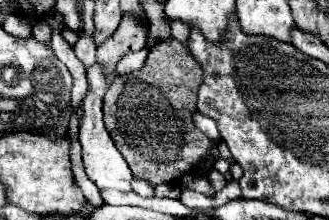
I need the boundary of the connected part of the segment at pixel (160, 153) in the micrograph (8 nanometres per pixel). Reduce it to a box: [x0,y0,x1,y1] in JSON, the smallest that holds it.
[103,38,215,186]

